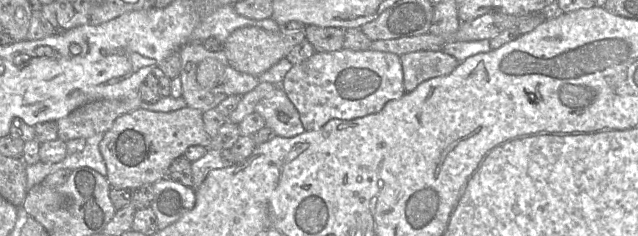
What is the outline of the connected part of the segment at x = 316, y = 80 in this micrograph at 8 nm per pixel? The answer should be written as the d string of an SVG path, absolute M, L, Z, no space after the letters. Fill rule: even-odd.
M342 48L332 52L314 52L307 60L300 64L294 64L279 86L298 110L305 130L319 129L330 119L349 120L377 113L388 101L398 99L406 93L400 56L372 49L350 50Z

